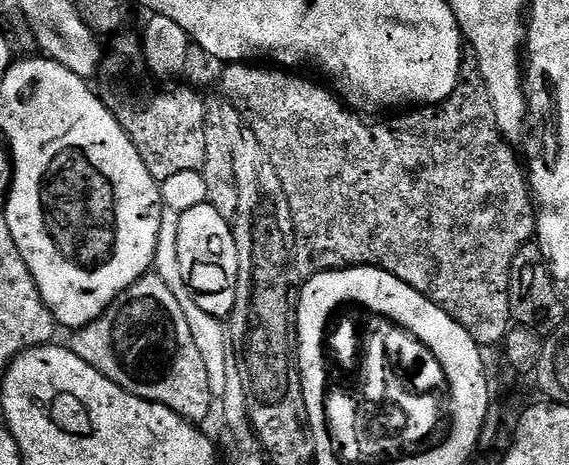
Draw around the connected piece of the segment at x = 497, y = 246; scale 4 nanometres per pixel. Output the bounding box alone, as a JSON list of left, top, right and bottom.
[220,50,536,346]

